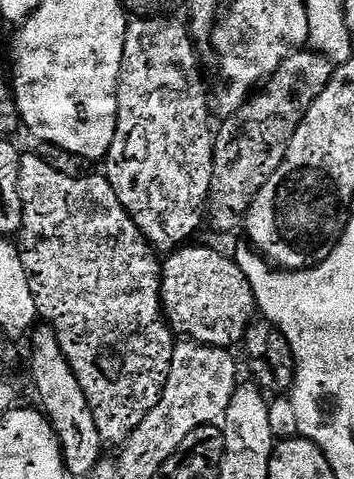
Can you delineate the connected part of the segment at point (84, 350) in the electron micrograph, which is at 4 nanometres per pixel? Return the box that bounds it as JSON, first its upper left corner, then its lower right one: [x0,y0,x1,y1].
[20,154,176,445]

